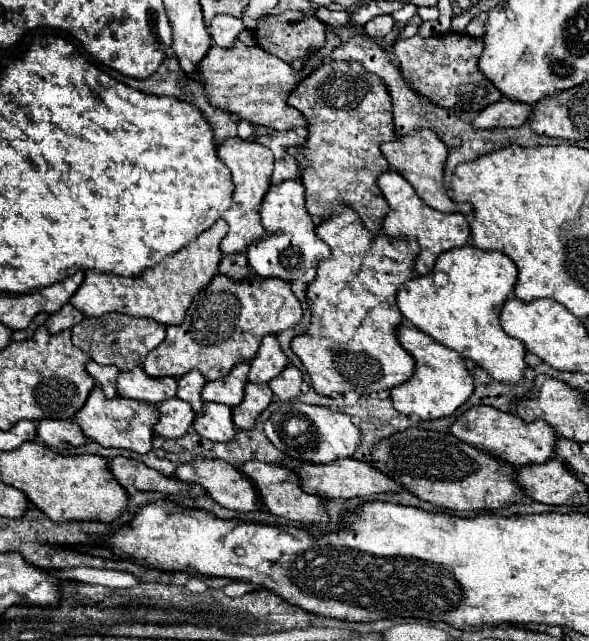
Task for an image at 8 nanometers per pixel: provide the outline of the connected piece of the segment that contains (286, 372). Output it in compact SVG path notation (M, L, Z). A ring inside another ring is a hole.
M286 366L276 378L268 382L270 390L278 400L292 400L302 394L302 374L294 366Z

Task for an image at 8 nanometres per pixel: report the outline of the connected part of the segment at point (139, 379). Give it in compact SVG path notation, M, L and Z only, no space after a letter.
M140 366L132 370L122 370L118 374L118 394L124 398L134 398L140 402L164 402L176 396L176 378L152 378L144 374Z

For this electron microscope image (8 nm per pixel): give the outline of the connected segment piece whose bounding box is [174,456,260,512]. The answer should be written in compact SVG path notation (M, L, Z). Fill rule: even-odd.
M196 456L192 462L178 466L174 476L184 482L200 484L212 496L212 500L224 508L238 512L252 512L260 508L252 482L222 460Z

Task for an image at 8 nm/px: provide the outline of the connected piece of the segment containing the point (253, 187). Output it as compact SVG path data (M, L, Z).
M226 138L222 144L216 146L216 154L228 166L228 170L232 172L232 182L234 182L232 206L222 214L222 218L230 224L230 230L220 244L220 250L224 254L246 252L246 246L252 240L258 240L258 238L266 236L266 230L260 224L258 206L260 206L260 202L266 194L266 188L270 188L274 156L272 156L270 148L266 148L266 146L262 146L254 140L242 140L242 138Z

